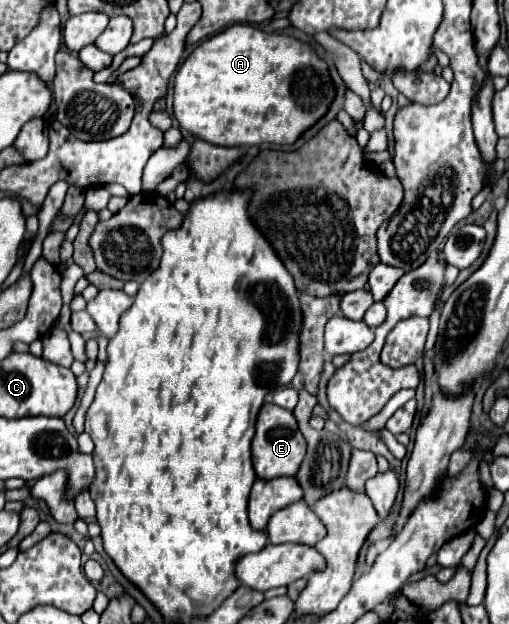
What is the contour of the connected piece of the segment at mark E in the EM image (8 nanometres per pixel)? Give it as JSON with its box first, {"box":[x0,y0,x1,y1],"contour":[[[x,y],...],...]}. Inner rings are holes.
{"box":[251,402,307,480],"contour":[[[265,402],[257,414],[255,436],[251,440],[251,462],[257,478],[271,480],[279,476],[295,476],[295,470],[299,470],[299,462],[303,460],[305,448],[307,448],[307,442],[299,434],[293,412],[283,410],[271,402]]]}

